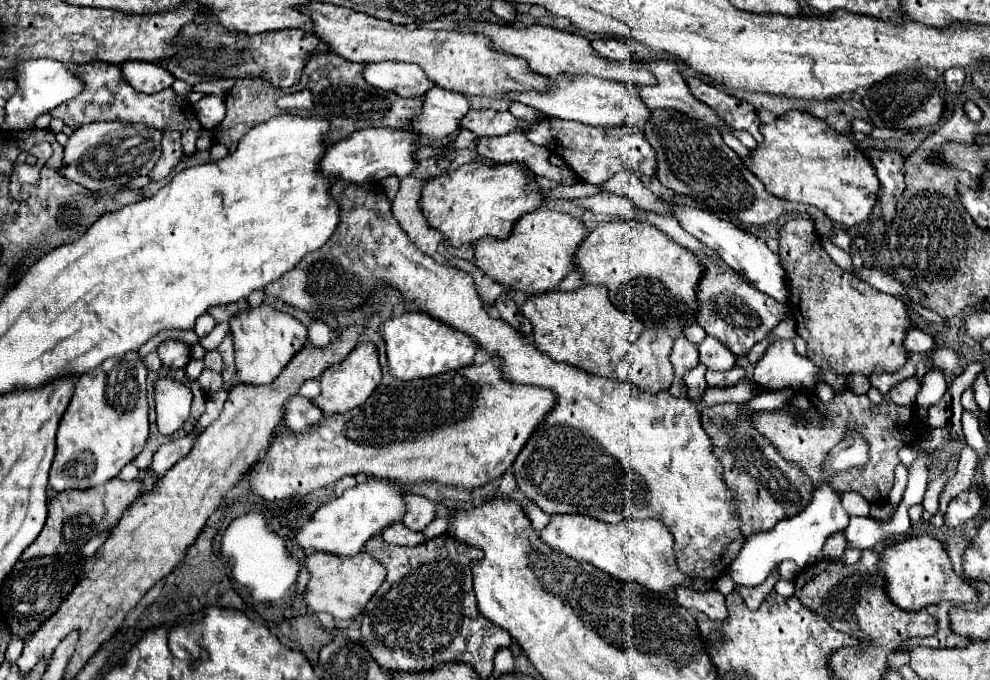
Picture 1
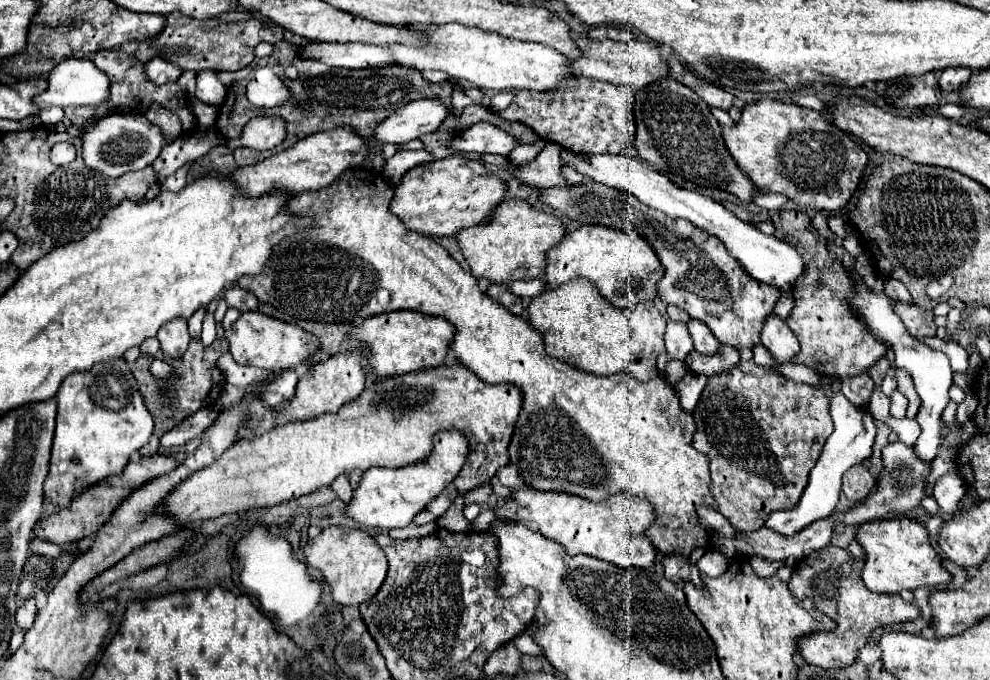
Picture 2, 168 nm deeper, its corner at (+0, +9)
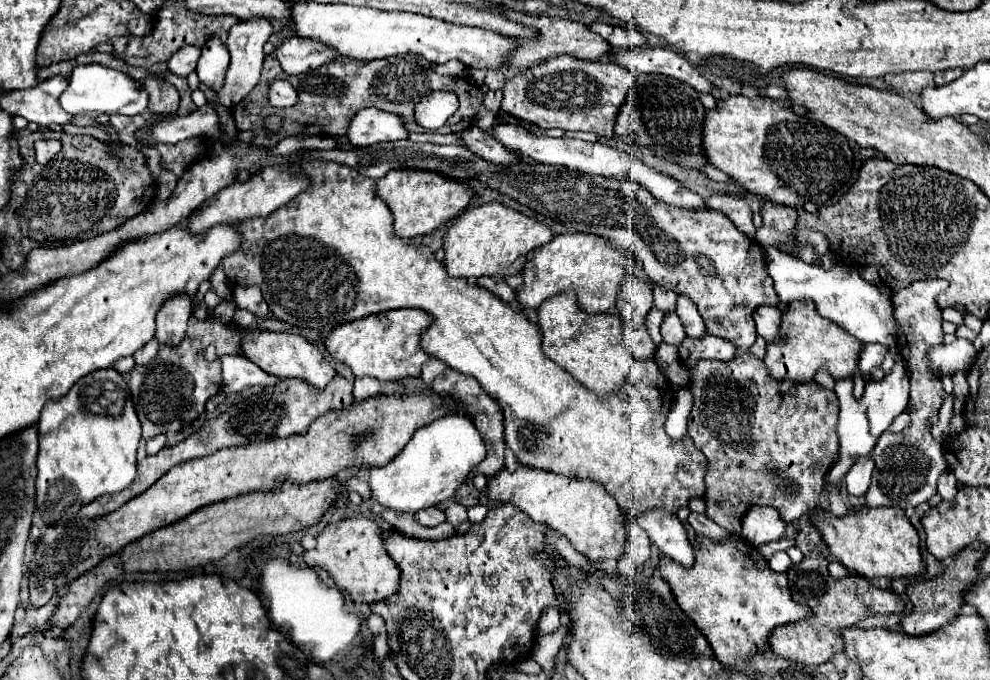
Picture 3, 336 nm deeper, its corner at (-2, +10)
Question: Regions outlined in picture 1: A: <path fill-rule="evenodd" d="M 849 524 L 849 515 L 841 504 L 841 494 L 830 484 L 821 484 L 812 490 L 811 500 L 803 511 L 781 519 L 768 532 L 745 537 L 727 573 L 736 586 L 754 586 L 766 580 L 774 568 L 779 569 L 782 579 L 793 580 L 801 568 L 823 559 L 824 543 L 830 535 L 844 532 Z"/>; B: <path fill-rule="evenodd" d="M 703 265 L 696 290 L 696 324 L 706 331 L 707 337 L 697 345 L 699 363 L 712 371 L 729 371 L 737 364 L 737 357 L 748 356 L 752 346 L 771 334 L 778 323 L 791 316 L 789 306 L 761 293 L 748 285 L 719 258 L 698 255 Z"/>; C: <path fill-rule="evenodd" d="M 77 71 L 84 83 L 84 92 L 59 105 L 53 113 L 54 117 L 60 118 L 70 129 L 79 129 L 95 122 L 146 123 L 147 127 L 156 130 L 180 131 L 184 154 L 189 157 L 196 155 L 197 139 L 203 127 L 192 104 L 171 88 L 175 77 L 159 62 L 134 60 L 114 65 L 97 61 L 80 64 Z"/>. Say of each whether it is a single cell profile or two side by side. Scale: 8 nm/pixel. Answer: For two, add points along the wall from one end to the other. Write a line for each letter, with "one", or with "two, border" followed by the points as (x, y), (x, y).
A: two, border (777, 568), (784, 560), (791, 559), (799, 569)
B: two, border (707, 336), (711, 335), (717, 338), (736, 357)
C: two, border (121, 64), (120, 75), (136, 90), (151, 93), (167, 87), (170, 88)

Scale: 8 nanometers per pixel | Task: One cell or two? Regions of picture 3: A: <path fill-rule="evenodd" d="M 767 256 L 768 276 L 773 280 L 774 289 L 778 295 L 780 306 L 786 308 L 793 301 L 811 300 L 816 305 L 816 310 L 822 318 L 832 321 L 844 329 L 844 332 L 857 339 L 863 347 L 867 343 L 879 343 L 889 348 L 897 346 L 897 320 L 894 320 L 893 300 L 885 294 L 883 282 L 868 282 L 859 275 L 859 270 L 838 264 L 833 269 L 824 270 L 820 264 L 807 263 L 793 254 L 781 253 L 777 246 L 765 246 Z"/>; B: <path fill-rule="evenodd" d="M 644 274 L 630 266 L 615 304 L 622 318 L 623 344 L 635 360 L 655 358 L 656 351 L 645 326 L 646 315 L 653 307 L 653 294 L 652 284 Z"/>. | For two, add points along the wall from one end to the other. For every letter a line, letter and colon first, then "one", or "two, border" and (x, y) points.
A: one
B: one

